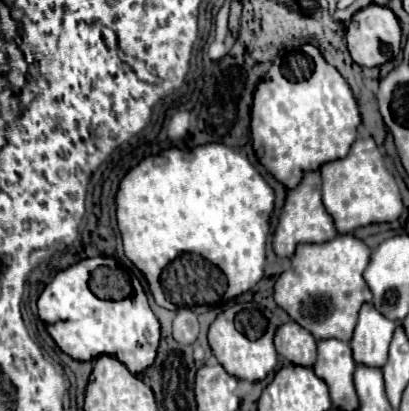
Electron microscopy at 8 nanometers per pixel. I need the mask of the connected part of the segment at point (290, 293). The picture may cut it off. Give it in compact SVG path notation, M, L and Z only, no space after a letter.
M339 234L323 244L299 244L291 256L291 268L285 270L273 286L273 298L277 306L299 326L307 328L315 340L337 338L349 342L359 308L373 298L369 286L363 282L369 256L371 250L353 234Z

